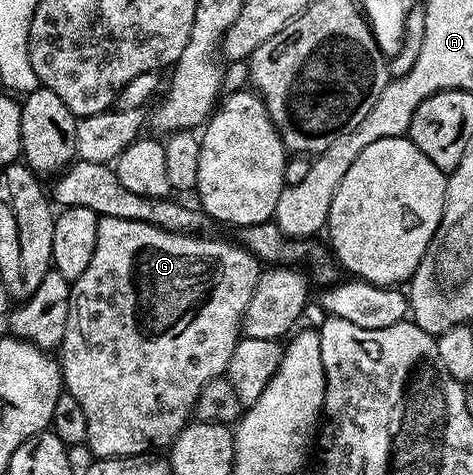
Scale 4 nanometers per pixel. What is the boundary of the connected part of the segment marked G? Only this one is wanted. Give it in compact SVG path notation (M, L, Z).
M100 217L97 223L97 247L93 247L93 259L89 259L89 267L85 267L85 272L71 286L69 323L65 327L65 339L57 357L63 371L64 390L71 393L73 399L81 403L81 411L85 411L85 423L89 427L85 444L90 447L91 454L95 458L132 457L138 453L166 450L192 420L195 404L199 402L205 383L226 374L229 357L233 355L233 347L241 336L243 315L249 307L249 299L253 299L253 291L259 282L261 262L249 250L244 249L242 244L234 240L218 241L211 236L171 233L147 222Z

